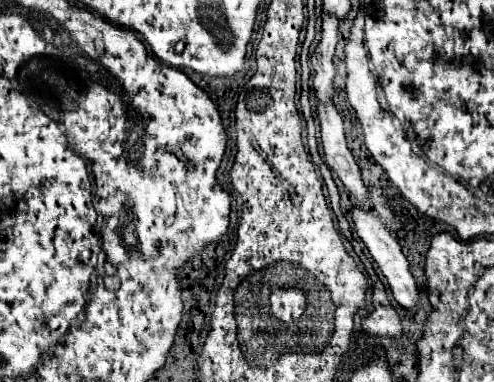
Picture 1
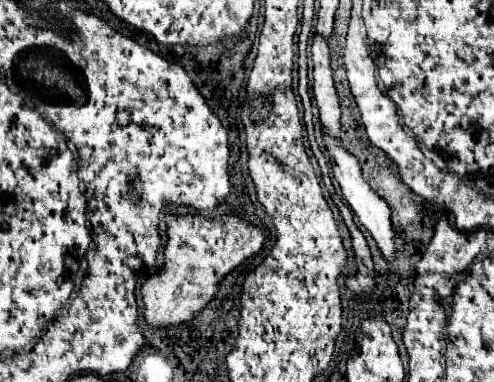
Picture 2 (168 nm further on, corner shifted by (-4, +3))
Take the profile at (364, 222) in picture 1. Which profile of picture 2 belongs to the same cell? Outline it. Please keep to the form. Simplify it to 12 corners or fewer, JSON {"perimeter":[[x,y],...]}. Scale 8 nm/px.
{"perimeter":[[341,139],[323,143],[343,197],[379,249],[393,259],[387,203],[361,175]]}

